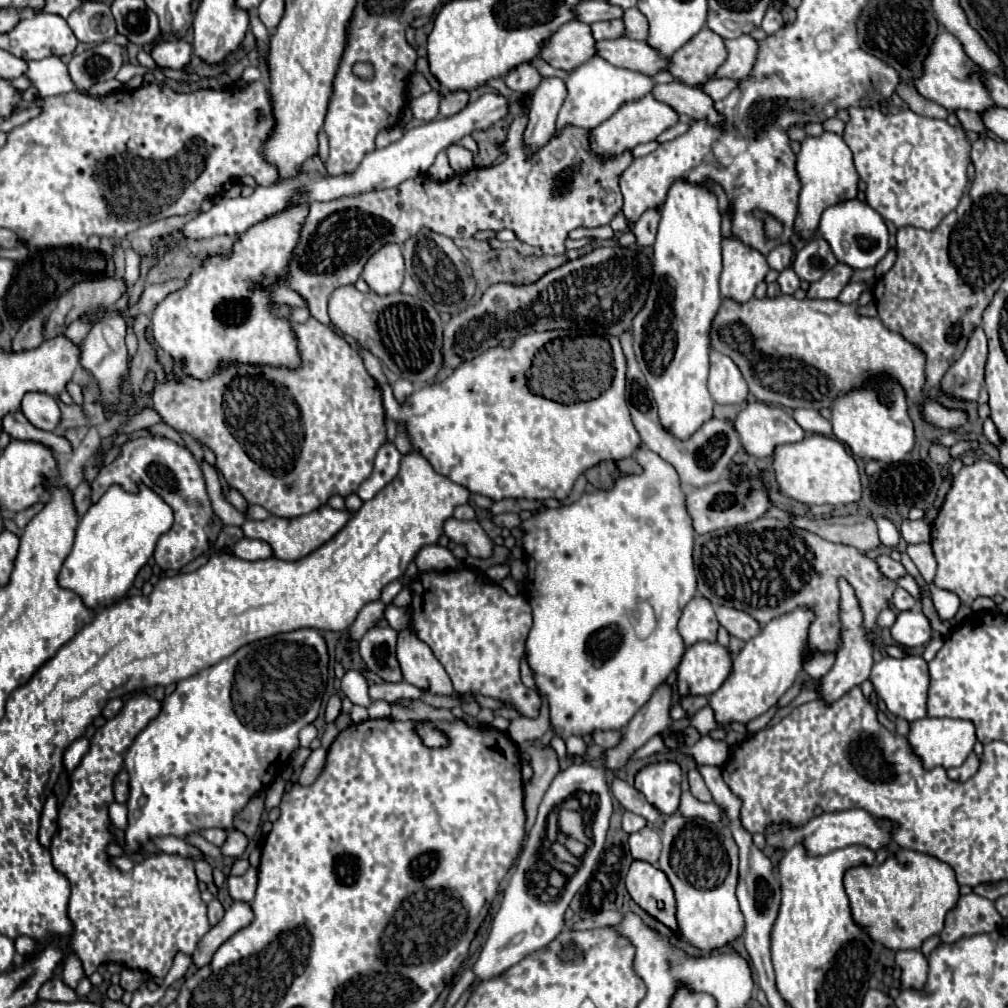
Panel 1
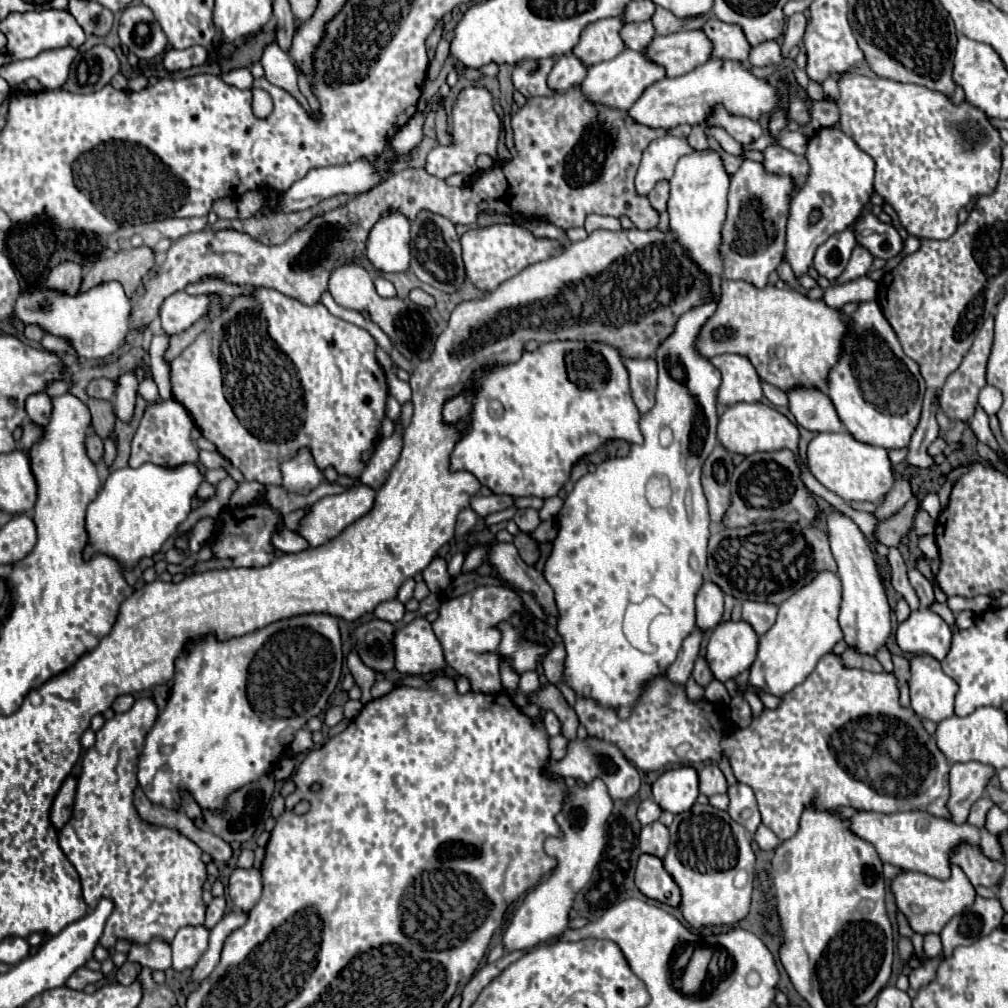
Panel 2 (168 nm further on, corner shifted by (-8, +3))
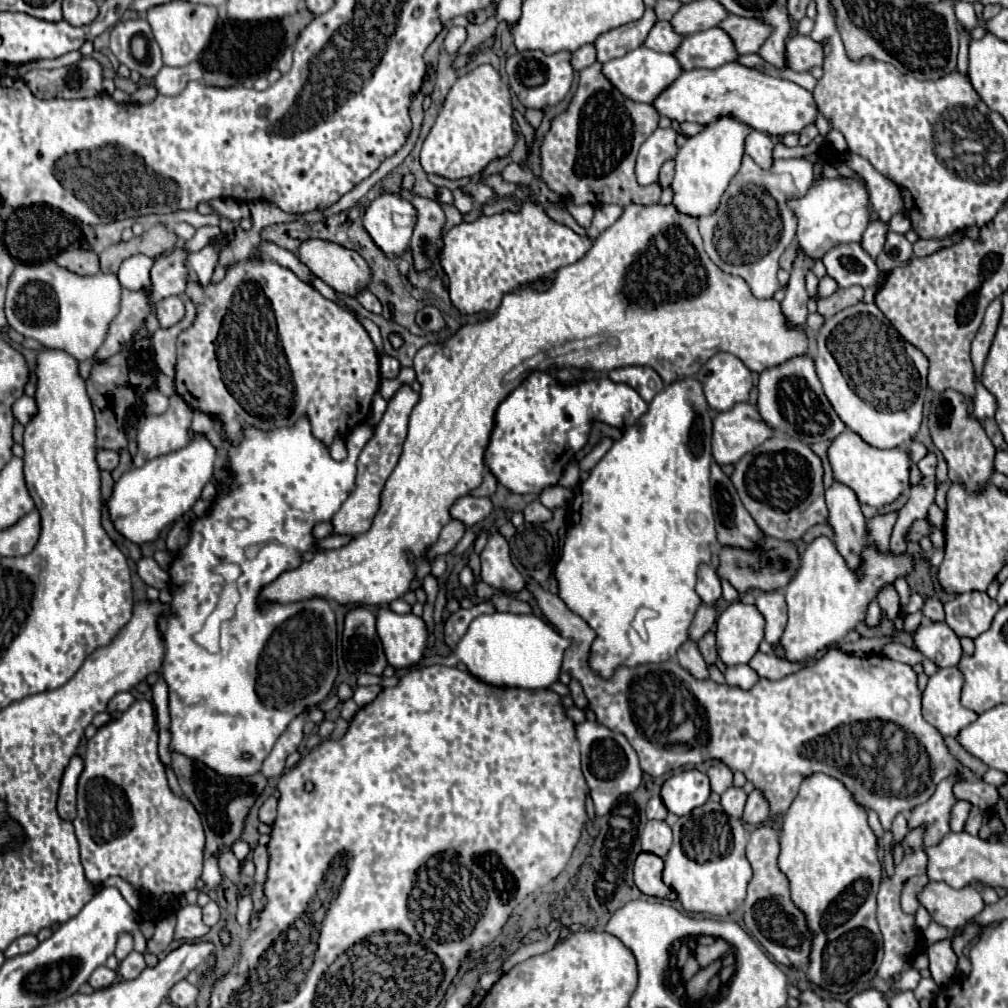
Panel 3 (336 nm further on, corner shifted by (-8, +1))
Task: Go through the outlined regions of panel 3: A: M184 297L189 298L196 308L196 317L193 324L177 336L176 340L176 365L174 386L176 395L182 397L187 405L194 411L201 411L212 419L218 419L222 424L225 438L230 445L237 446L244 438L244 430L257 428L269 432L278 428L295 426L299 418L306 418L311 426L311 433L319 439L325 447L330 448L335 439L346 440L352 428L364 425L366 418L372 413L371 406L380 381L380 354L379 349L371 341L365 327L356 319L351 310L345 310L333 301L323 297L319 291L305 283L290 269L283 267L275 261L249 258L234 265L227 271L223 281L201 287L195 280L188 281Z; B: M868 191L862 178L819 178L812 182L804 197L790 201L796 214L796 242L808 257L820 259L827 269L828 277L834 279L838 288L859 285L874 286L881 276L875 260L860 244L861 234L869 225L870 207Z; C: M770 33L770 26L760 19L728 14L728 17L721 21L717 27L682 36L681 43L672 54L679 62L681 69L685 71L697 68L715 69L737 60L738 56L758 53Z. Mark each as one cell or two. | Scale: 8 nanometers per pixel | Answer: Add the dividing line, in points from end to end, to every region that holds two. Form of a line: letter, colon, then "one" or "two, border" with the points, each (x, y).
A: one
B: two, border (859, 242), (849, 241), (835, 244), (821, 259)
C: two, border (717, 26), (730, 38), (738, 55)

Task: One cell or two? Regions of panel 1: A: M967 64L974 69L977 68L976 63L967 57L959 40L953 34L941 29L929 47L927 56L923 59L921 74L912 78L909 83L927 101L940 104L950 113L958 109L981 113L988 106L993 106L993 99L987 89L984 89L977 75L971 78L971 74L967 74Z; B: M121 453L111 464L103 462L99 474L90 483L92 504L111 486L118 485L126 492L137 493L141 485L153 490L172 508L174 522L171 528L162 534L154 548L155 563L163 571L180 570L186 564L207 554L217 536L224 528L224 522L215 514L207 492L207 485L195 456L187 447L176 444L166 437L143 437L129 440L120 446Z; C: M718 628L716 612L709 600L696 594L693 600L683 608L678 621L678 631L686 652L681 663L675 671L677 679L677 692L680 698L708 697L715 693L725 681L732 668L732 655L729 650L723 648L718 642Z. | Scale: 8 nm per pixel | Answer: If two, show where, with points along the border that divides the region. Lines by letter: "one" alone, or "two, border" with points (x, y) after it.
A: one
B: one
C: two, border (716, 642), (696, 641), (686, 647)

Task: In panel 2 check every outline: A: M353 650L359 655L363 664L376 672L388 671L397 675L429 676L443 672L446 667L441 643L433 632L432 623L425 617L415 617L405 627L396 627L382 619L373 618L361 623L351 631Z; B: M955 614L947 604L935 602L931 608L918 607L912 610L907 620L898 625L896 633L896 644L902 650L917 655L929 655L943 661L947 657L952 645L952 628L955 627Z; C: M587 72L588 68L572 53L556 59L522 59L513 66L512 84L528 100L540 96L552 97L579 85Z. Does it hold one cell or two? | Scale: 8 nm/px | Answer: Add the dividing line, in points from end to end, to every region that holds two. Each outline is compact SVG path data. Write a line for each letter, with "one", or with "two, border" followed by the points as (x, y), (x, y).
A: two, border (397, 627), (392, 637), (394, 670)
B: two, border (929, 608), (940, 617), (951, 628)
C: two, border (555, 59), (548, 72), (547, 83), (556, 92)

